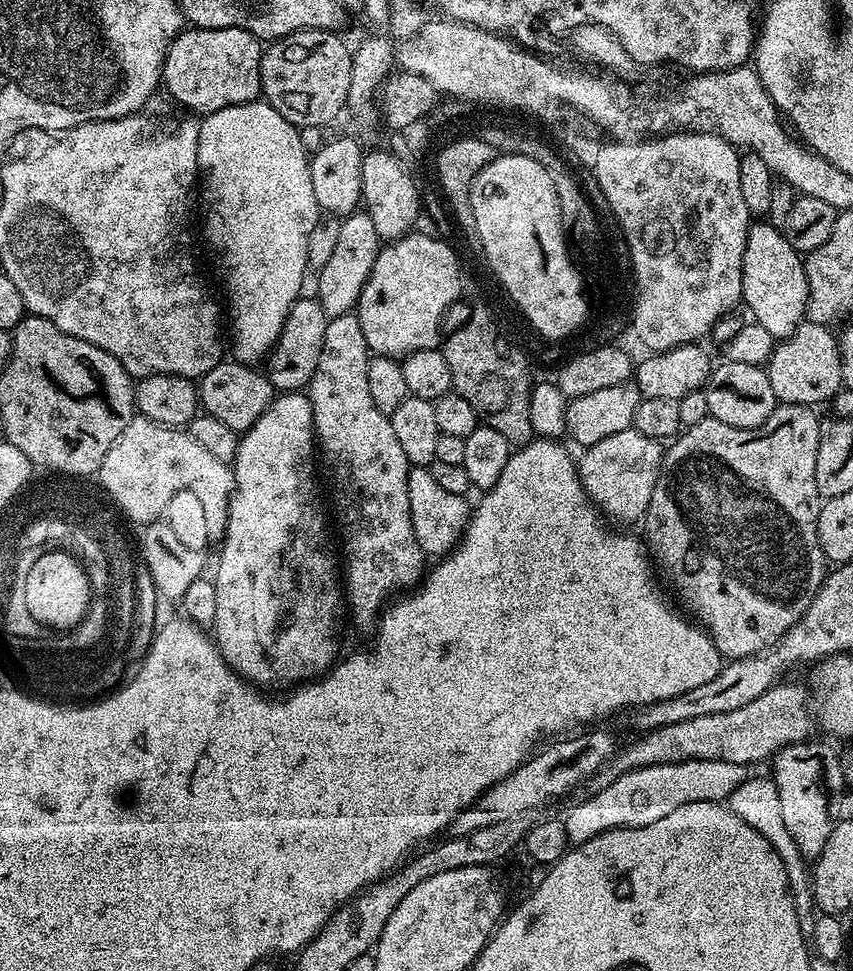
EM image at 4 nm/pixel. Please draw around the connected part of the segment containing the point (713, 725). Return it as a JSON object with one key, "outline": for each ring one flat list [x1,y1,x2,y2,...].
{"outline":[[778,682,768,688,754,702,746,702,738,710,722,714,706,714,686,722,645,731,633,744,619,749,610,761,611,775,621,776,635,768,669,764,679,760,721,760,751,766,759,760,771,761,772,757,788,744,802,744,814,730,814,716,805,689,796,684]]}

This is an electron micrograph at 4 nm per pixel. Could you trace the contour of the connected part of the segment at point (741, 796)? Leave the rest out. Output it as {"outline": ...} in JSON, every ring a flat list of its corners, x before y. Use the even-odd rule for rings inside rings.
{"outline":[[766,776,764,778,747,777,729,796,728,806,732,809,732,812,742,817,748,825,758,830,775,847,775,852,782,858,784,869,787,870,788,889,794,902,798,930,801,931,804,944,810,946,814,940,815,923,820,911,816,907,809,865,806,866,806,858,798,850,797,843,794,842,790,830,786,829,786,822,782,819,782,806,778,800,776,784]]}

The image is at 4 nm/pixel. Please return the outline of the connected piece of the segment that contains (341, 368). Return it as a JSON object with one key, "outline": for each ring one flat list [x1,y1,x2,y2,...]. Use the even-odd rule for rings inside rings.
{"outline":[[352,312,333,315,326,326,322,358,318,358,318,368,308,383,306,395,312,407,312,430,318,445,318,456,324,459,324,468,332,483,332,496,336,499,336,516,344,527,340,536,344,539,342,584,346,589,346,608,352,611,352,620,358,627,371,629,389,603,388,596,395,597,401,590,419,585,426,572,426,557,418,546,418,538,414,538,414,528,410,522,410,465,394,434,390,417,382,414,382,410,374,406,374,398,370,398,370,381,366,378,369,359,362,322]]}

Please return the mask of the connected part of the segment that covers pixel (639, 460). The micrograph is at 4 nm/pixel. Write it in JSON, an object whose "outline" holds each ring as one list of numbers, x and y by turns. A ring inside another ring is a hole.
{"outline":[[631,427,618,434,610,434,610,438,602,438,602,442,587,445,581,452,584,453,581,454,580,460,578,456,580,484,584,487,584,493,588,495,589,500,609,521,621,520,624,524,630,523,631,520,639,521,648,511,650,494,654,490,654,482,660,473,662,463,661,441,646,438,646,434,642,434,638,429]]}

